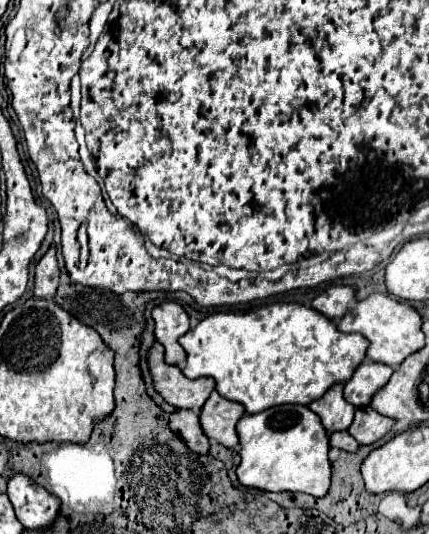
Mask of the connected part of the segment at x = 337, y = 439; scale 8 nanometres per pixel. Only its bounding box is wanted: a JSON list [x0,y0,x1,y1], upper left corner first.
[329,431,359,451]

